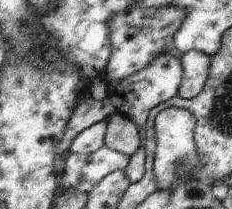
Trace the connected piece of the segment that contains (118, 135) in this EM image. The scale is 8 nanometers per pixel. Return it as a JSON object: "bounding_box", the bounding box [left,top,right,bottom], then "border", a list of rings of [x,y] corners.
{"bounding_box":[104,111,140,157],"border":[[[116,111],[107,122],[104,144],[111,150],[131,157],[140,146],[136,124]]]}

